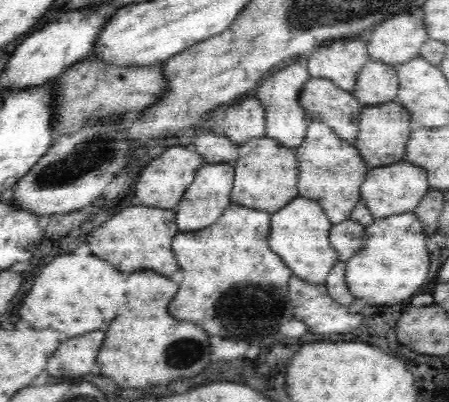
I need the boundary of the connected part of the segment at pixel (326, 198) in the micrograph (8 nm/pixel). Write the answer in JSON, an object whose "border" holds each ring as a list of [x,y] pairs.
{"border":[[[310,120],[303,144],[294,150],[299,161],[300,196],[317,201],[333,225],[351,219],[353,208],[361,201],[361,186],[369,170],[359,149],[337,136],[324,122]]]}

